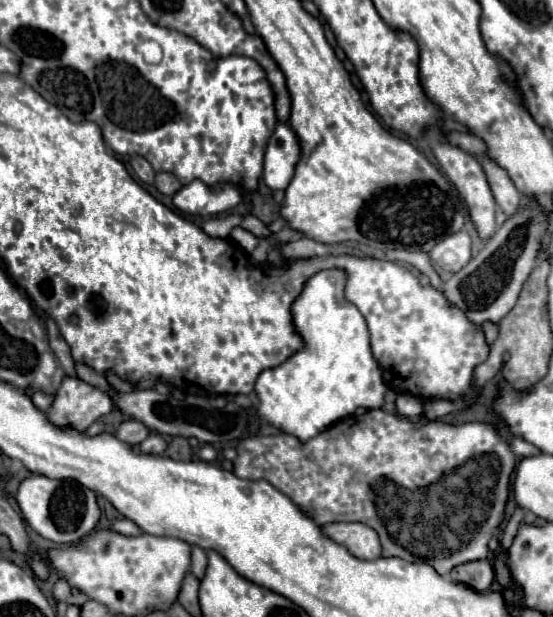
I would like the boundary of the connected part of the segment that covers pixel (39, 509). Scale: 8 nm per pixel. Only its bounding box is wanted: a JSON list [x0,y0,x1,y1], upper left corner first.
[17,474,101,544]

